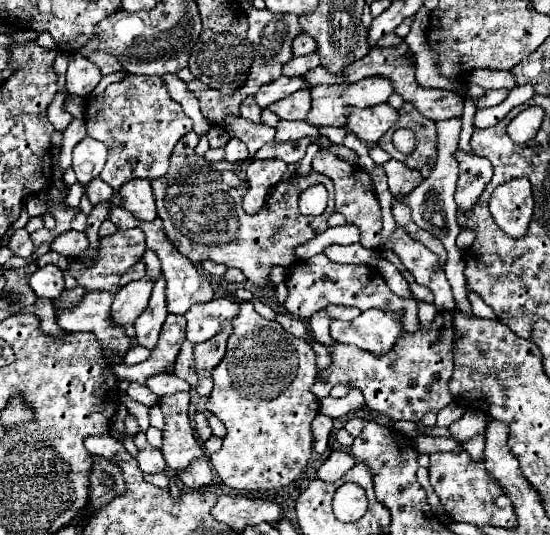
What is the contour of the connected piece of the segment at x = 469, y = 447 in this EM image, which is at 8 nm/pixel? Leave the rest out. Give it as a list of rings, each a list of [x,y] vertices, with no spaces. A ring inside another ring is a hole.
[[[477,435],[475,439],[469,439],[467,443],[463,443],[461,445],[469,455],[471,455],[471,459],[473,461],[481,461],[483,459],[483,447],[485,447],[485,437],[483,435]]]

